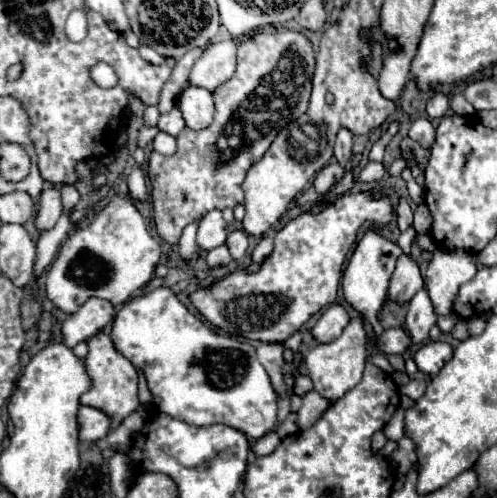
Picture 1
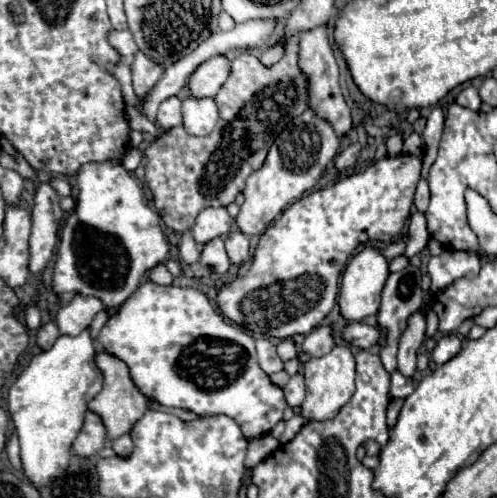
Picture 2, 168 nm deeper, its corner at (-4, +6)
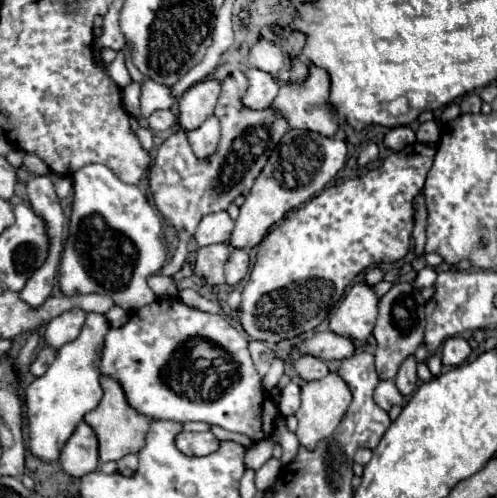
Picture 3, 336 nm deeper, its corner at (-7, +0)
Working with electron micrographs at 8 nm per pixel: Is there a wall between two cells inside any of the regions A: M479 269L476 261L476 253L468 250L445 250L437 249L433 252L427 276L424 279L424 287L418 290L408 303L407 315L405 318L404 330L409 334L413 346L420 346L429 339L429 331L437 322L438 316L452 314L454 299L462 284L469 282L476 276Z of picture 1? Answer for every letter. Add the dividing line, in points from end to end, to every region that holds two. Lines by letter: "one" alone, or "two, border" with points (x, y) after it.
A: two, border (425, 287), (432, 304), (432, 309), (438, 315)

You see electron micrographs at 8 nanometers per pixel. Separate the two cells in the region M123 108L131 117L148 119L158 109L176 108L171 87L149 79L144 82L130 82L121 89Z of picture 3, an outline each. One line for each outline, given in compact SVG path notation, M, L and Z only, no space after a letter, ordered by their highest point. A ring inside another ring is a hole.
M144 79L141 83L140 106L141 118L146 120L158 109L176 108L176 100L171 93L171 87Z
M130 82L121 89L123 108L131 117L141 118L140 106L141 83Z

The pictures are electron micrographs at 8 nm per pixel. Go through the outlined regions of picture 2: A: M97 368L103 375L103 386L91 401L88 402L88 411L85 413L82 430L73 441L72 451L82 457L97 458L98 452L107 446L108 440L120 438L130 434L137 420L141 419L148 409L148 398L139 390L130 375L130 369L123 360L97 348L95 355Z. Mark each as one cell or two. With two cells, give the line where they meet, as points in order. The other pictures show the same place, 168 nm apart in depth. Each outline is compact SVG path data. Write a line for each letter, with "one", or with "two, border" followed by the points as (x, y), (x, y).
A: two, border (88, 411), (94, 411), (98, 415), (109, 439)

